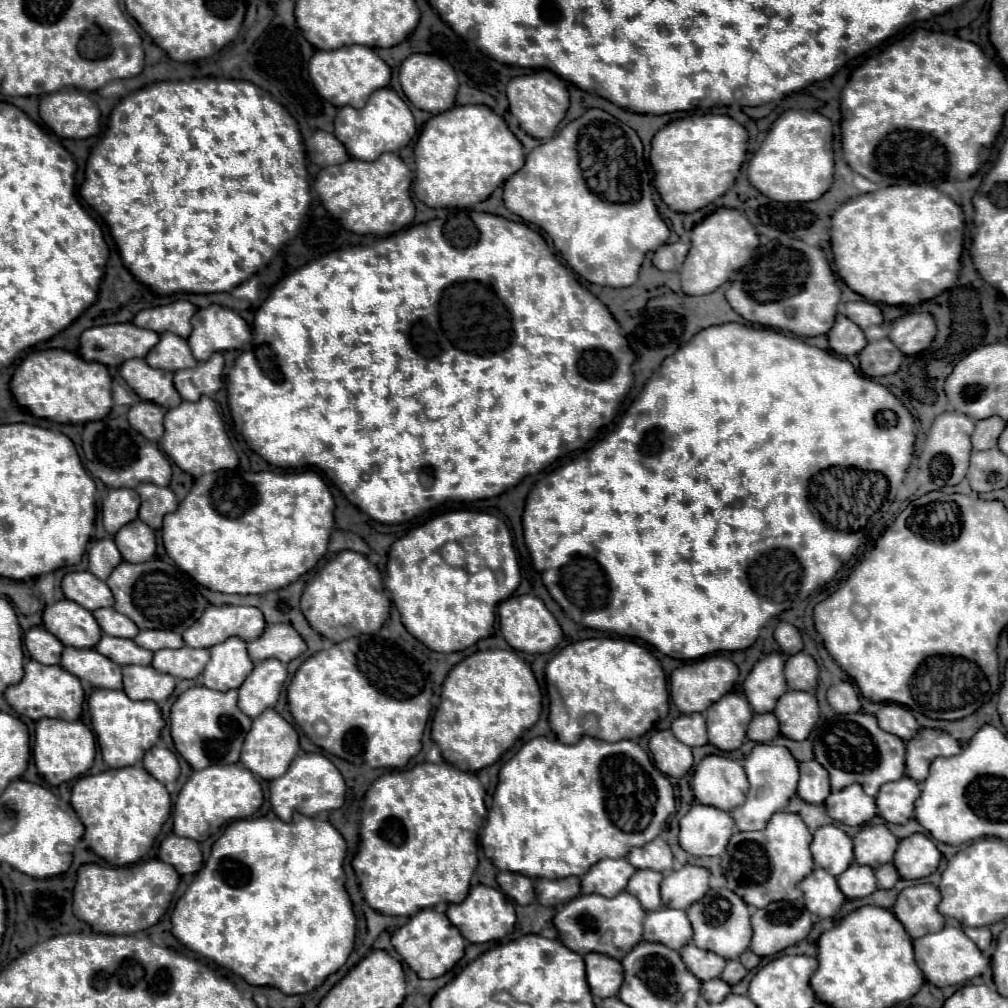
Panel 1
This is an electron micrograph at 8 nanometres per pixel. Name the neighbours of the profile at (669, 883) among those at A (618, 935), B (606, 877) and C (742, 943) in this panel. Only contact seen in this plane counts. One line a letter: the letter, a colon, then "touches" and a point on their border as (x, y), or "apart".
A: apart
B: apart
C: touches (700, 899)

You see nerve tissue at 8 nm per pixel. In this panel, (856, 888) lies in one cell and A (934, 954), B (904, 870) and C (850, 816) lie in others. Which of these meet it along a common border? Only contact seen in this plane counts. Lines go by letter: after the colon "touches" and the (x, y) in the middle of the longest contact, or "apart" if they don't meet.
A: apart
B: apart
C: apart

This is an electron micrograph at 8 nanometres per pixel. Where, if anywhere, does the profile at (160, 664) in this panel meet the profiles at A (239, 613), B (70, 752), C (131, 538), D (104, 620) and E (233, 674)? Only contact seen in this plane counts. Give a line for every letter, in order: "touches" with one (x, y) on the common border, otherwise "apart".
A: touches (196, 647)
B: apart
C: apart
D: apart
E: touches (206, 663)

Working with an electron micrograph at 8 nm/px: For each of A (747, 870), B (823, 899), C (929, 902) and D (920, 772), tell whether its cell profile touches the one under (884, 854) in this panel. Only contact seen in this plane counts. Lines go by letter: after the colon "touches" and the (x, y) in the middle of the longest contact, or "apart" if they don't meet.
A: apart
B: apart
C: apart
D: apart

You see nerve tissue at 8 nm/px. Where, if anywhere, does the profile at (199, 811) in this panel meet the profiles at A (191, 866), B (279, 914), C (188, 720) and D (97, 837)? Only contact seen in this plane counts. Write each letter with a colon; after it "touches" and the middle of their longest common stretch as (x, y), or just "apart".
A: touches (186, 837)
B: touches (238, 819)
C: touches (215, 764)
D: touches (172, 807)

